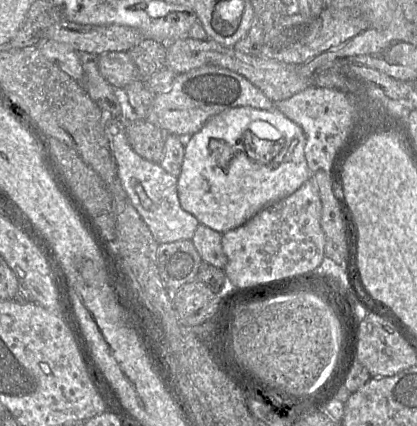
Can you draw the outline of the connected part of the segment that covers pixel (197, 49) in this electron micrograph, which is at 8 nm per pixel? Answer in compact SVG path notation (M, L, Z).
M185 38L166 44L166 50L166 68L176 74L204 65L216 65L242 75L274 103L288 99L313 85L313 78L304 78L297 74L298 65L290 65L261 56L247 55L234 47L226 47L213 40Z

